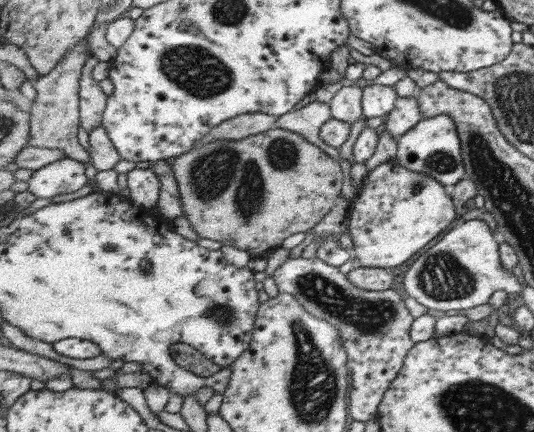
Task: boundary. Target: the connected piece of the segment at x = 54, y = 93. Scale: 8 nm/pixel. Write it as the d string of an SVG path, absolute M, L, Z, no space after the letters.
M89 36L79 41L69 53L46 76L40 76L34 85L37 96L29 111L32 115L32 139L33 147L63 150L69 158L92 163L92 155L85 151L85 147L79 143L80 123L80 79L82 78L83 65L88 55L85 50L89 45Z

